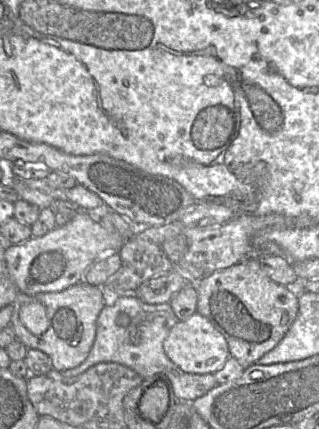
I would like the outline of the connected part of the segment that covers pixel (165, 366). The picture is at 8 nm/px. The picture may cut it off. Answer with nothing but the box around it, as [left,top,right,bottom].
[59,294,214,402]

